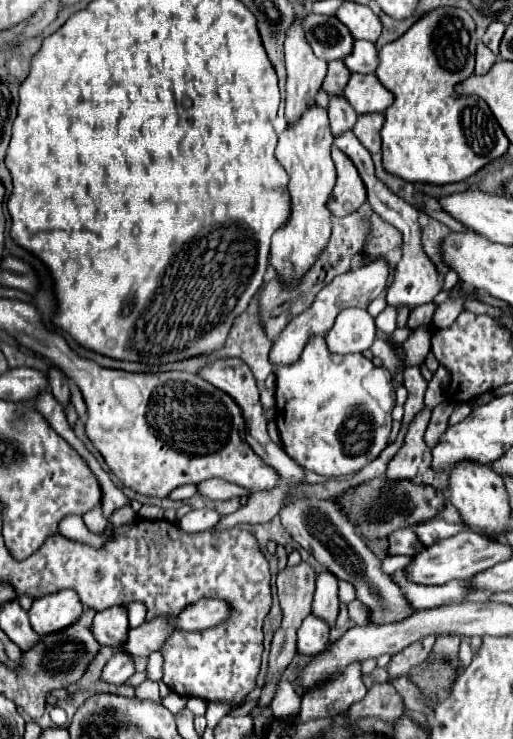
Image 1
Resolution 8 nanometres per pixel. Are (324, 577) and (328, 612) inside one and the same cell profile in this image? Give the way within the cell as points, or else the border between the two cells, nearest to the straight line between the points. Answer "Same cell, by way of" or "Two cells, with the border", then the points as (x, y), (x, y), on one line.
Same cell, by way of (326, 611)

